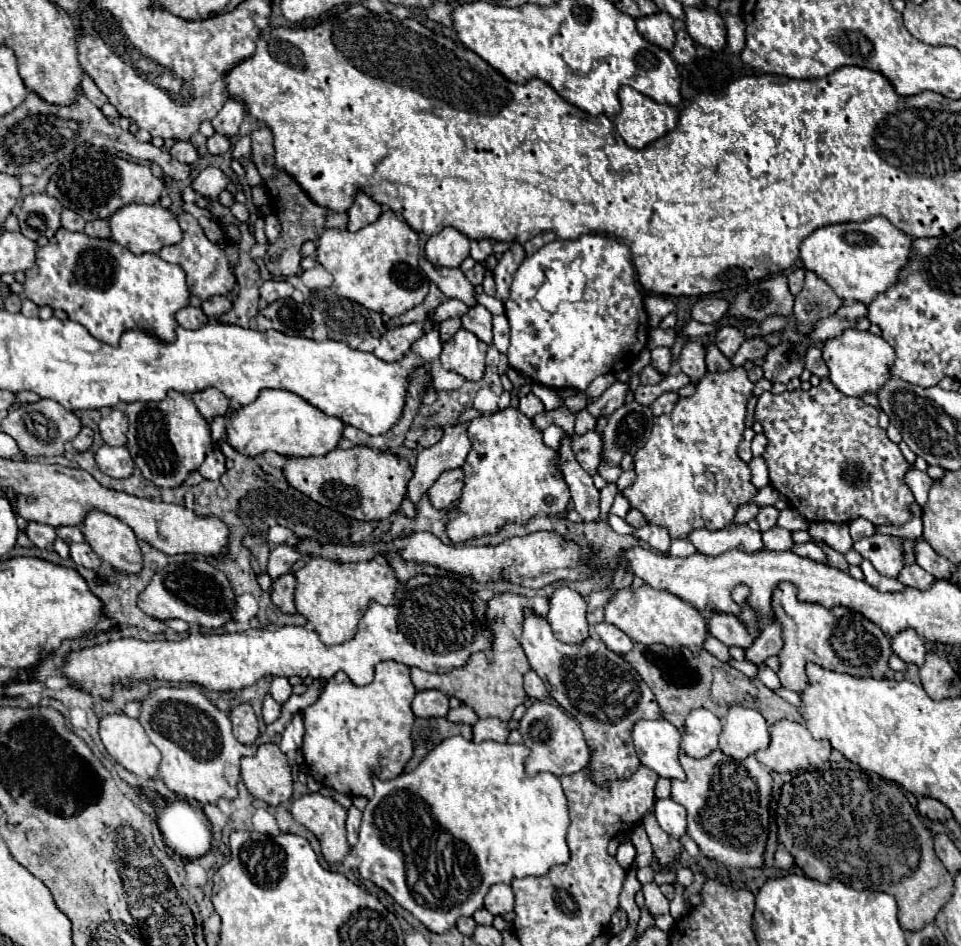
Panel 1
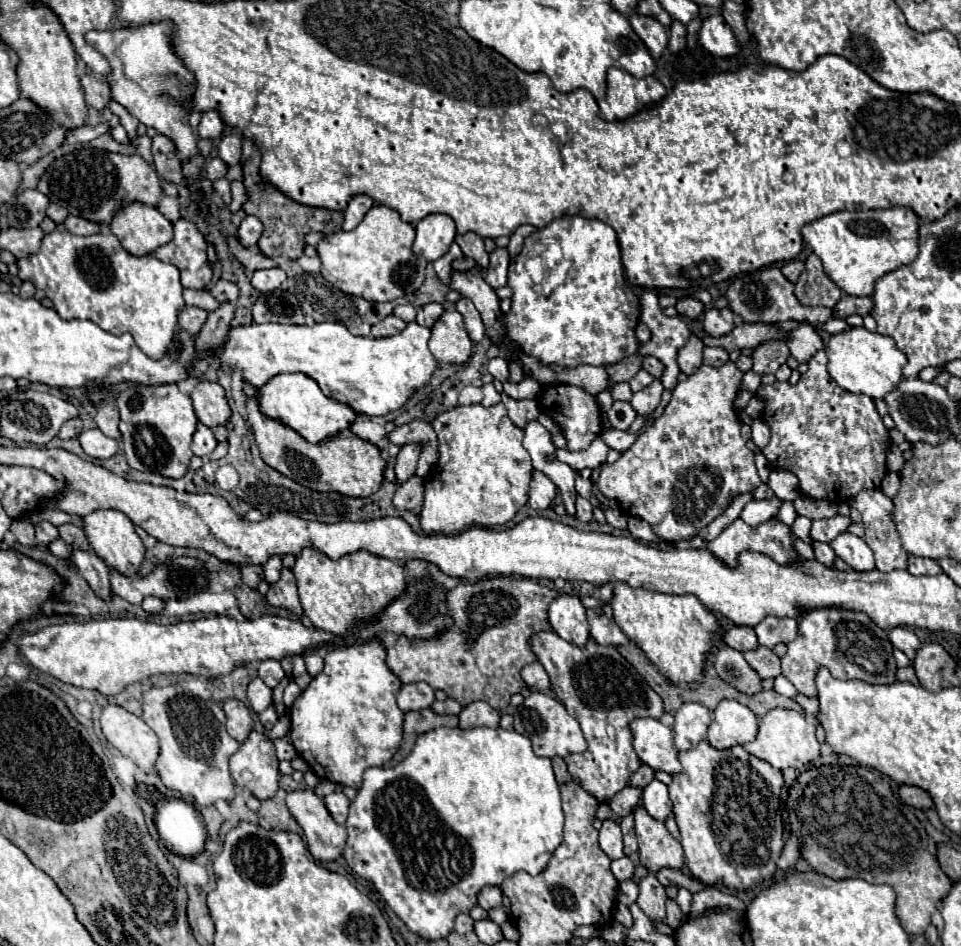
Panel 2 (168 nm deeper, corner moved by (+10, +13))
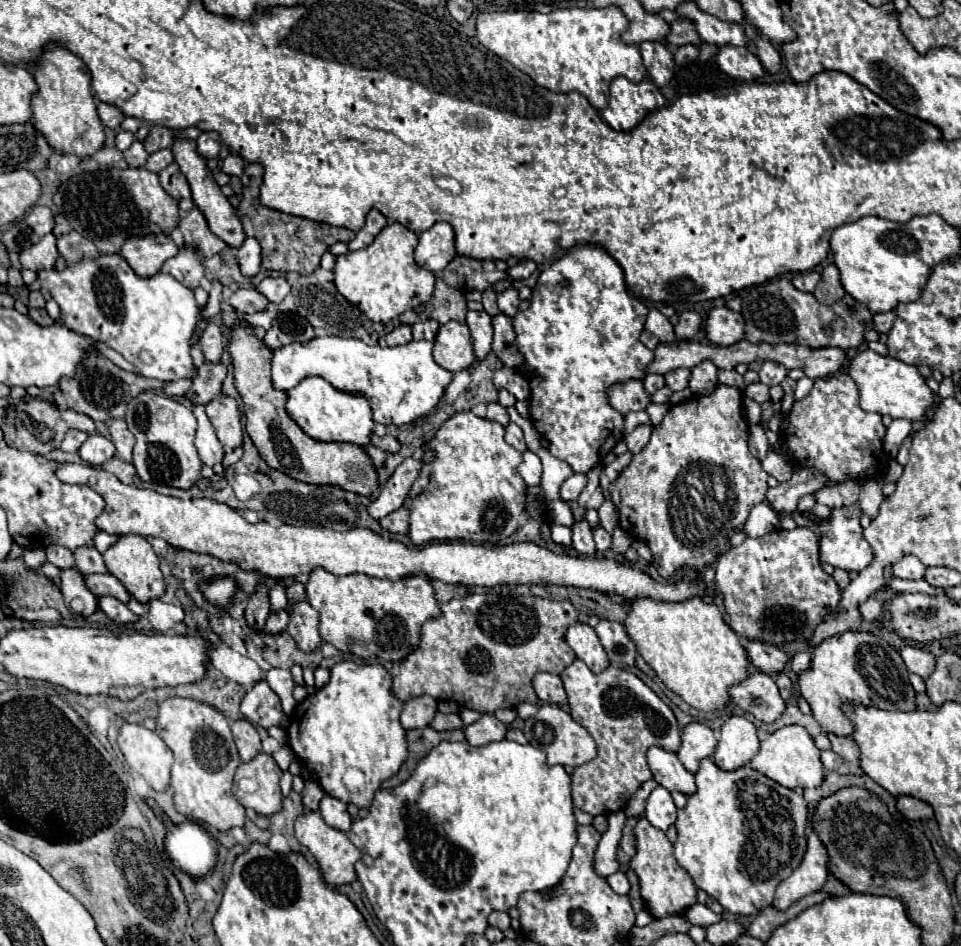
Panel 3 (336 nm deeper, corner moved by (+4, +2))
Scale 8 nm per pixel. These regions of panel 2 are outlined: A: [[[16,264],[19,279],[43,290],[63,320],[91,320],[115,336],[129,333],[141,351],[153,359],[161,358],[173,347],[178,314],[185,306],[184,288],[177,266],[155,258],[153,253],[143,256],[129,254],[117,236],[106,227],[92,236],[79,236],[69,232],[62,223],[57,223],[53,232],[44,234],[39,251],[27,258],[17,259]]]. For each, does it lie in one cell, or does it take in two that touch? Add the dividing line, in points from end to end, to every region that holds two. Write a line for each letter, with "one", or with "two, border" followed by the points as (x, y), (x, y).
A: one

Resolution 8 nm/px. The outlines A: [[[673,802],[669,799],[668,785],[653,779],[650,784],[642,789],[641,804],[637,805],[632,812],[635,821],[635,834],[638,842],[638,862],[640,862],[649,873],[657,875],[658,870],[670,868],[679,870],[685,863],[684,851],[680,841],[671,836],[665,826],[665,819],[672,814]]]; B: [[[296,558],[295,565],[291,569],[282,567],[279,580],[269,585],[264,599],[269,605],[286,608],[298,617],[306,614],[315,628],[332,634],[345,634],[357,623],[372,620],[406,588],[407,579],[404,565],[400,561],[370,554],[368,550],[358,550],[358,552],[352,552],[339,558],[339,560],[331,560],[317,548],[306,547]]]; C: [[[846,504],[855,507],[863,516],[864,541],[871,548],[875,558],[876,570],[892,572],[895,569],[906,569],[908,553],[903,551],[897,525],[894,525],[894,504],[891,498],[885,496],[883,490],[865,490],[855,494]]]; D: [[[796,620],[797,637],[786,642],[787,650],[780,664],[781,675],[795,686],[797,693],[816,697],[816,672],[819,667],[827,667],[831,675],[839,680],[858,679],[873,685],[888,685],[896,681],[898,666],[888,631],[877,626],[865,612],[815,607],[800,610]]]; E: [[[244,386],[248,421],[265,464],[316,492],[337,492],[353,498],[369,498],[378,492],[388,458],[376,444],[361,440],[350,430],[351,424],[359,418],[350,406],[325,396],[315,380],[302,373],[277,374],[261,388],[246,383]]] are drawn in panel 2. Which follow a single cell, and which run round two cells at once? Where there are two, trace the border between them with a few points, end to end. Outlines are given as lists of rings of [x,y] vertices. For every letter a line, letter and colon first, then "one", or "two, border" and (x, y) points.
A: two, border (641, 803), (652, 817), (664, 823)
B: two, border (289, 569), (292, 571), (297, 595), (304, 613)
C: one
D: one
E: two, border (258, 388), (255, 395), (258, 409), (288, 425), (311, 443), (349, 429)

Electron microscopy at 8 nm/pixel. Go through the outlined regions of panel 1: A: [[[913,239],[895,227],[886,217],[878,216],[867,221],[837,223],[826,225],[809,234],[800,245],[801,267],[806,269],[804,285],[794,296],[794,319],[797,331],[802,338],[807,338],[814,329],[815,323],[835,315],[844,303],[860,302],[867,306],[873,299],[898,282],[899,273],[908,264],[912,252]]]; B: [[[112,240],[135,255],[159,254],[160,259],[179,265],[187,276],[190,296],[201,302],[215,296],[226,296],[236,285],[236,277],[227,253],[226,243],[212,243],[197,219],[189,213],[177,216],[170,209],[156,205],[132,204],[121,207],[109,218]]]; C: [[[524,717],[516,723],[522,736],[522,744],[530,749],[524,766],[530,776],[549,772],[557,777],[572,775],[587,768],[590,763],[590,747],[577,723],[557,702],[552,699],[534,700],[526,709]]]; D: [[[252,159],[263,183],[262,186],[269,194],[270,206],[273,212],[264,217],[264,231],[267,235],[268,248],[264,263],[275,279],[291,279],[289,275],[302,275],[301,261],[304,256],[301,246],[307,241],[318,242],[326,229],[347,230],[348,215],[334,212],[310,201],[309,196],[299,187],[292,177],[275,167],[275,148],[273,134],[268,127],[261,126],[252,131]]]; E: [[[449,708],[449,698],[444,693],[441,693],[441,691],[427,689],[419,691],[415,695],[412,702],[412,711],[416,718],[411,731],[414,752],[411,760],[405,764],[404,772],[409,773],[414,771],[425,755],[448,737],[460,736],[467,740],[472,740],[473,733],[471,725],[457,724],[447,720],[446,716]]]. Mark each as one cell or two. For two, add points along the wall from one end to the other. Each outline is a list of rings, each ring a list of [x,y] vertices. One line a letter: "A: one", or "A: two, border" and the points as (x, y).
A: two, border (806, 270), (812, 270), (820, 276), (844, 302)
B: two, border (177, 217), (182, 238), (174, 244), (164, 246), (157, 253)
C: one
D: two, border (272, 213), (278, 221), (280, 232), (279, 236), (269, 244)
E: two, border (445, 717), (430, 717), (416, 718)

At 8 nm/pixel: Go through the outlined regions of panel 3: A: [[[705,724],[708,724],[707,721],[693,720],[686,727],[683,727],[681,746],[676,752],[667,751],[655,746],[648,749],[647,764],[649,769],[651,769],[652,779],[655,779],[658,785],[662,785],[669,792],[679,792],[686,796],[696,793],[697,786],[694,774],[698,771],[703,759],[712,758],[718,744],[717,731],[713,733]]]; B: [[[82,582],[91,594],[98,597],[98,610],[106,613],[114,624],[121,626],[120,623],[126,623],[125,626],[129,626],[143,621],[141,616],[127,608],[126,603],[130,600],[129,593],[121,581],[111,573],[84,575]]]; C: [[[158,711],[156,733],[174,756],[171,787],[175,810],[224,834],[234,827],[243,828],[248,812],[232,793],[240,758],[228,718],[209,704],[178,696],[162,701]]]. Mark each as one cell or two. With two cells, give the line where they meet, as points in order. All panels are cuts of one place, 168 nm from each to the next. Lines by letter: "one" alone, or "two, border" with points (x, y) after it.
A: two, border (676, 752), (678, 760), (689, 771), (694, 773)
B: two, border (98, 598), (110, 595), (125, 604)
C: one

